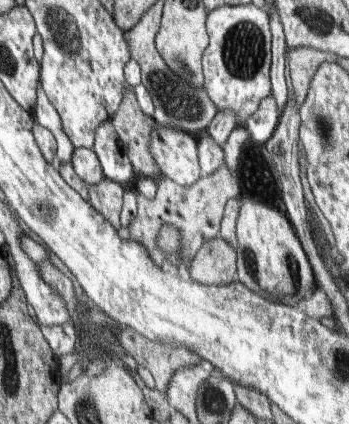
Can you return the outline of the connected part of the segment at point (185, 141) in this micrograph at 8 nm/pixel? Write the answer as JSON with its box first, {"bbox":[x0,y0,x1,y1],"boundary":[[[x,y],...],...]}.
{"bbox":[151,122,203,187],"boundary":[[[155,122],[151,130],[151,153],[162,176],[185,187],[194,184],[203,175],[197,141],[182,130]]]}

